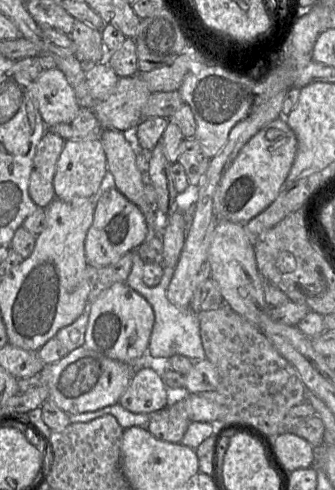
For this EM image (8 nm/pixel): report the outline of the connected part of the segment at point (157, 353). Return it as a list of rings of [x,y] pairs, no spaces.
[[[133,252],[133,264],[126,284],[142,295],[152,306],[155,321],[150,336],[147,355],[151,361],[168,361],[174,354],[180,354],[193,361],[203,360],[205,357],[204,348],[200,337],[200,322],[198,314],[190,308],[179,309],[168,301],[166,297],[168,286],[175,272],[175,267],[163,266],[164,274],[160,283],[155,287],[148,287],[143,281],[144,261]]]

